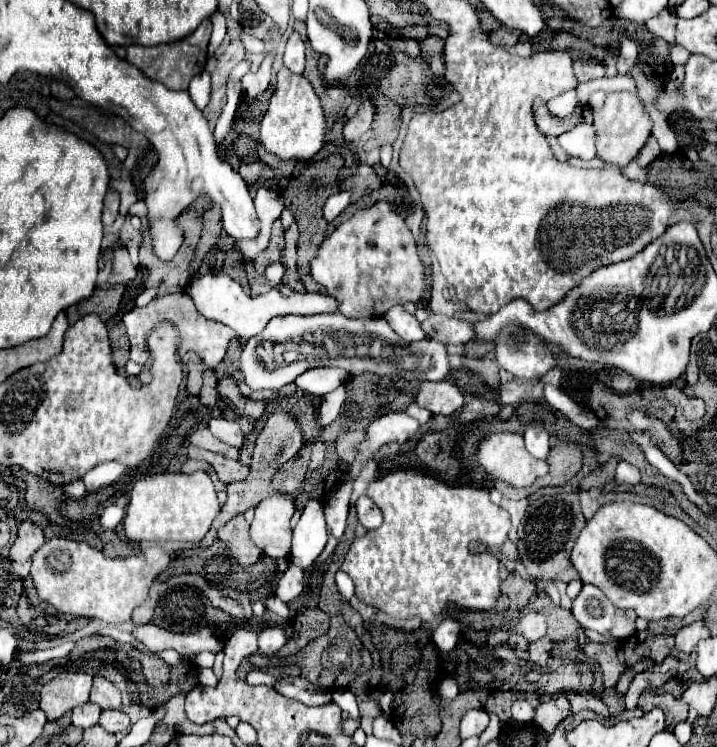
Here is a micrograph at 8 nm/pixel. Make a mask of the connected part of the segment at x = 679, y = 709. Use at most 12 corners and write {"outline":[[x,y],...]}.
{"outline":[[670,693],[660,695],[666,729],[686,721],[688,705]]}

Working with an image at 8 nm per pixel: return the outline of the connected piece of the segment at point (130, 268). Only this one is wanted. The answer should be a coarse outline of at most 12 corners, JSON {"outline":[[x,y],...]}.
{"outline":[[126,247],[114,249],[110,285],[128,283],[136,277]]}

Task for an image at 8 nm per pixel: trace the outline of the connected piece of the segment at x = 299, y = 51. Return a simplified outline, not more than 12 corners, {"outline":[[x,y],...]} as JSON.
{"outline":[[292,33],[286,43],[284,65],[304,73],[304,41]]}

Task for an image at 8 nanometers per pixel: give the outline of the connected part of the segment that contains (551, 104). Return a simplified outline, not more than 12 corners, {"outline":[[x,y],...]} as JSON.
{"outline":[[576,89],[548,101],[556,117],[568,117],[578,105]]}

